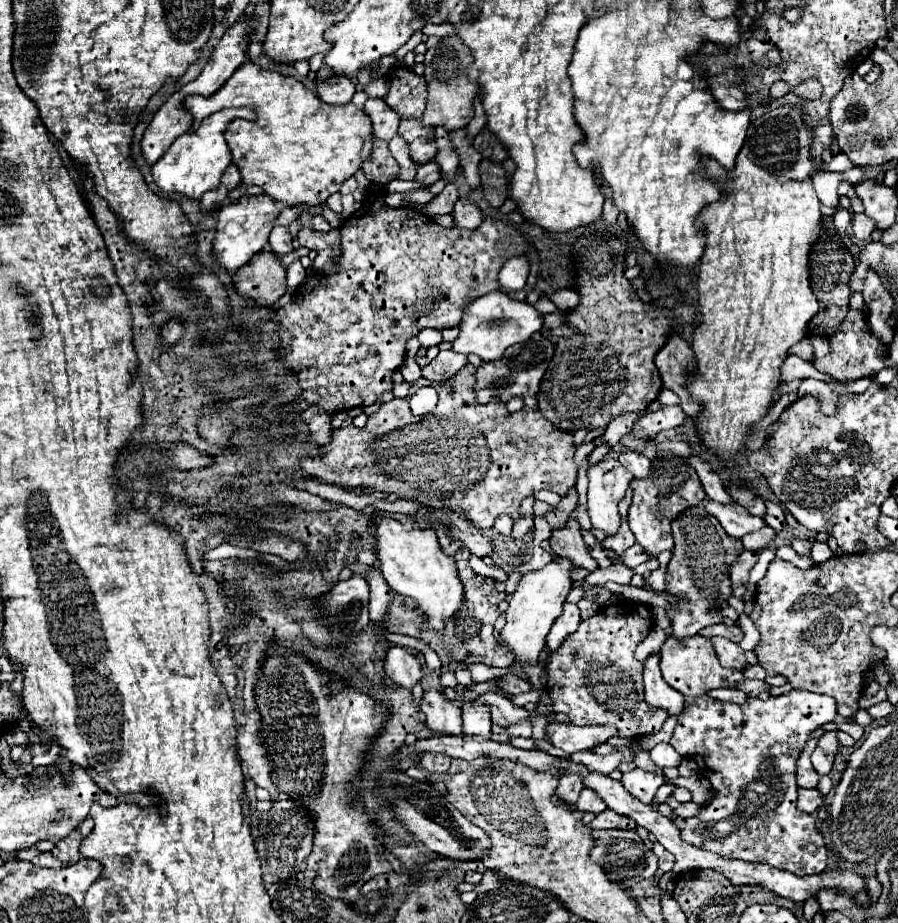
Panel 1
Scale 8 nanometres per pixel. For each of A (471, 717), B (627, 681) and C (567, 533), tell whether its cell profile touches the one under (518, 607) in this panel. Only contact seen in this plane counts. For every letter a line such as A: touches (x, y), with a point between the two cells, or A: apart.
A: apart
B: touches (545, 676)
C: touches (568, 559)

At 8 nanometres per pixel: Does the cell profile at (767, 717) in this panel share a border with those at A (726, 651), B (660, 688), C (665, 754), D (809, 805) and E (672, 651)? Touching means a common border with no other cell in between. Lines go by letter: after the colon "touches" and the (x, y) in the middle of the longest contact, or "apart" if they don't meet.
A: apart
B: touches (682, 708)
C: touches (677, 751)
D: touches (797, 805)
E: touches (695, 696)

